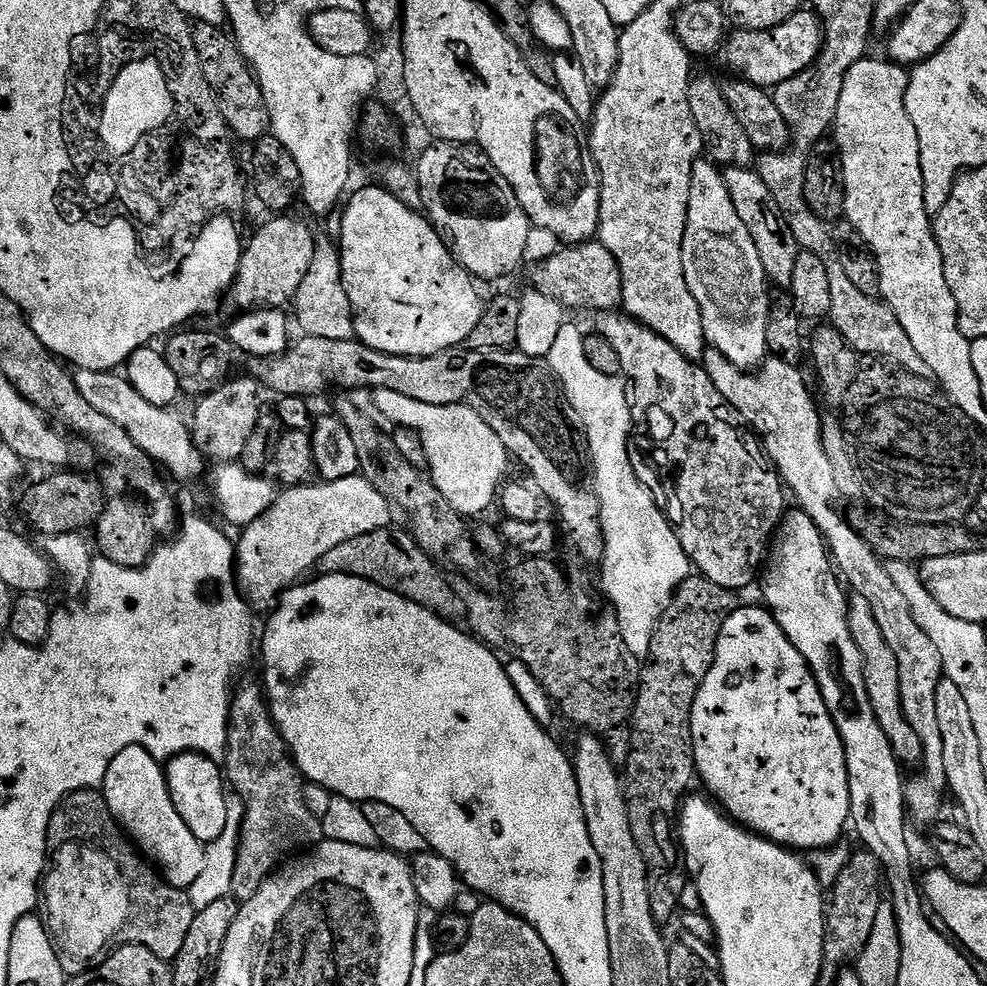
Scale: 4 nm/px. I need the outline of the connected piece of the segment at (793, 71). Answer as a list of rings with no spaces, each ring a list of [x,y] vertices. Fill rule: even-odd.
[[[801,10],[785,22],[778,25],[777,28],[770,30],[758,30],[757,32],[746,32],[736,30],[724,41],[724,47],[720,49],[719,59],[724,59],[724,64],[729,68],[733,77],[741,80],[748,80],[751,84],[757,84],[765,90],[774,90],[782,82],[802,74],[806,69],[815,64],[820,56],[820,47],[824,45],[824,30],[820,23],[819,16],[812,10]]]

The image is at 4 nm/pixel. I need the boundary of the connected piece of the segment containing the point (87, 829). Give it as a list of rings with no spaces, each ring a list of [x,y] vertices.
[[[100,790],[72,792],[54,810],[48,823],[48,858],[42,877],[42,898],[46,902],[48,933],[54,934],[52,942],[60,942],[62,950],[78,960],[92,958],[98,952],[105,960],[116,949],[137,944],[158,954],[158,958],[175,961],[178,950],[182,950],[182,942],[186,942],[190,922],[194,922],[197,914],[187,891],[169,884],[137,851],[112,817]]]

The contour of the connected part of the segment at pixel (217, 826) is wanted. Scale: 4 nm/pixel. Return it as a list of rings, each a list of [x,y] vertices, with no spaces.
[[[184,752],[170,759],[165,767],[165,776],[175,809],[191,833],[203,844],[216,841],[226,828],[227,789],[221,765],[200,753]]]

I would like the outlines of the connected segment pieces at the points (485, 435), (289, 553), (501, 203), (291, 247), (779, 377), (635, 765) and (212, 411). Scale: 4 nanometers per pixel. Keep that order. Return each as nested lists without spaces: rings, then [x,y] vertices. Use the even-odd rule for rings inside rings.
[[[385,388],[375,389],[370,402],[392,426],[419,432],[422,446],[426,446],[427,475],[438,494],[442,494],[444,501],[459,516],[480,516],[491,504],[497,503],[510,457],[498,434],[494,434],[494,430],[490,430],[490,426],[486,426],[486,422],[472,408],[466,404],[430,406],[430,402],[417,402],[414,398],[406,398],[406,394],[397,394]]]
[[[362,474],[284,488],[261,516],[241,531],[240,544],[238,540],[234,548],[235,583],[253,609],[271,609],[280,593],[307,577],[308,568],[315,569],[338,542],[389,527],[392,512],[393,505]]]
[[[432,142],[432,145],[421,154],[420,165],[415,165],[414,171],[416,173],[416,181],[420,183],[420,193],[422,194],[422,202],[424,203],[423,211],[426,213],[428,219],[431,220],[432,227],[435,228],[437,234],[444,240],[448,251],[468,271],[469,276],[475,278],[477,281],[500,280],[503,276],[510,275],[519,264],[523,265],[525,263],[526,238],[530,238],[530,230],[533,225],[530,223],[528,215],[522,210],[522,206],[518,202],[518,198],[514,194],[510,182],[506,182],[506,178],[502,178],[502,174],[498,174],[496,167],[489,162],[487,156],[479,148],[471,144]]]
[[[276,214],[252,236],[252,241],[243,245],[240,265],[232,287],[226,293],[236,310],[280,310],[291,305],[306,272],[315,258],[317,237],[300,220],[291,220],[291,215]]]
[[[705,347],[702,367],[706,370],[710,382],[714,382],[718,394],[722,394],[722,398],[726,398],[726,402],[730,402],[730,406],[734,406],[734,410],[738,410],[738,414],[742,414],[748,427],[758,433],[762,447],[769,461],[774,465],[775,471],[780,473],[781,481],[790,493],[791,499],[793,496],[800,503],[797,504],[799,511],[804,512],[824,535],[824,542],[828,545],[829,553],[839,575],[843,577],[846,584],[846,579],[848,579],[847,587],[849,589],[852,587],[851,591],[855,595],[866,598],[866,602],[870,602],[870,610],[874,610],[878,630],[882,630],[882,638],[886,638],[890,650],[894,650],[894,658],[898,658],[898,682],[900,683],[900,701],[904,717],[906,722],[910,722],[914,734],[918,734],[918,742],[924,748],[922,765],[924,764],[924,776],[928,780],[909,779],[905,783],[906,812],[915,823],[917,820],[920,824],[928,824],[927,826],[935,825],[941,819],[940,811],[944,808],[944,796],[946,800],[948,786],[946,766],[942,766],[942,734],[938,727],[936,712],[938,682],[944,676],[942,658],[938,654],[934,642],[930,642],[930,638],[926,638],[922,626],[918,626],[918,622],[914,622],[914,614],[910,614],[910,606],[906,606],[906,598],[902,598],[901,592],[894,587],[890,574],[886,574],[881,557],[877,556],[872,547],[858,535],[856,529],[852,527],[849,517],[840,516],[839,510],[836,509],[838,493],[834,486],[834,470],[830,470],[830,462],[826,459],[826,450],[822,446],[822,412],[816,409],[816,404],[812,401],[812,392],[808,389],[803,374],[799,372],[801,369],[797,365],[787,364],[784,360],[768,358],[759,368],[751,372],[734,366],[721,352],[709,347]]]
[[[693,574],[688,579],[683,580],[676,588],[674,595],[672,595],[672,601],[665,608],[664,613],[661,614],[660,621],[656,623],[646,663],[643,665],[640,673],[640,689],[636,692],[636,705],[632,711],[632,750],[628,754],[627,762],[622,766],[622,787],[624,789],[624,797],[626,798],[626,814],[630,814],[630,831],[634,833],[634,842],[638,842],[638,850],[642,850],[642,862],[646,862],[646,887],[650,890],[650,910],[656,923],[661,926],[667,925],[666,922],[672,915],[674,915],[673,917],[677,915],[680,908],[682,890],[690,883],[689,877],[686,875],[686,861],[678,843],[678,832],[674,827],[674,821],[677,819],[682,807],[682,801],[689,795],[690,789],[688,787],[691,786],[692,780],[695,781],[697,779],[696,759],[694,758],[694,746],[692,745],[692,707],[694,706],[696,692],[702,686],[702,682],[712,665],[712,655],[716,653],[716,643],[720,637],[722,626],[726,622],[728,615],[736,611],[738,607],[736,596],[737,593],[733,589],[718,586],[699,574]]]
[[[241,374],[240,377],[229,378],[224,381],[220,387],[215,388],[209,396],[199,397],[196,413],[190,417],[190,427],[192,437],[197,447],[201,450],[205,457],[211,458],[214,462],[236,462],[239,461],[242,450],[246,450],[246,441],[249,440],[250,434],[254,434],[254,426],[258,422],[262,411],[260,405],[260,392],[262,393],[262,385],[257,380],[252,379],[247,374]]]

